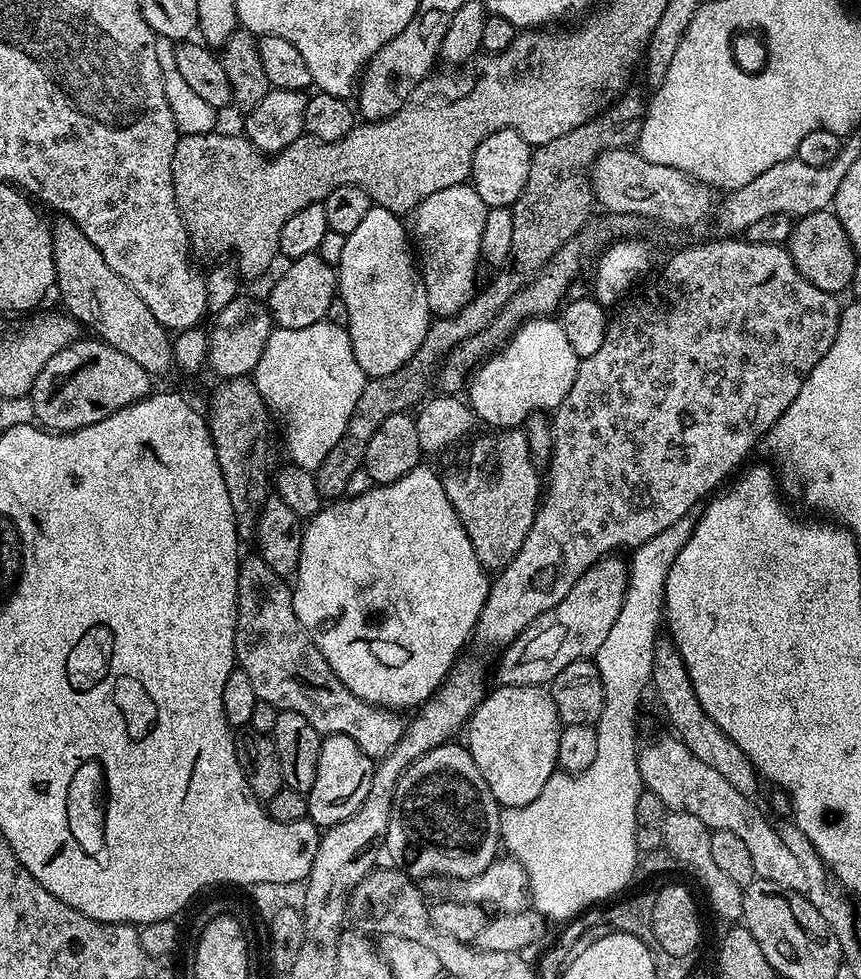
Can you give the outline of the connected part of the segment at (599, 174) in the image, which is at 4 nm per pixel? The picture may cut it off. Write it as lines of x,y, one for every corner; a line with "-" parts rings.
631,147
606,150
592,163
592,194
595,203
599,207
601,204
605,213
613,216
634,216
641,221
657,220
668,228
696,228
714,212
714,192
709,185
686,175
682,170
674,170
674,166
658,166
658,162
646,162
646,158
642,158
639,151

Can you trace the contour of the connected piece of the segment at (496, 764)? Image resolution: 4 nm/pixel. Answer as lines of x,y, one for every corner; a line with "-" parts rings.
534,684
493,687
485,695
484,701
473,710
466,725
466,747
474,758
474,766
482,770
482,778
486,778
486,786
490,786
490,794
494,794
501,809
521,808
534,802
534,798
542,794
546,782
558,768
561,727
560,715
552,700
551,691
547,687

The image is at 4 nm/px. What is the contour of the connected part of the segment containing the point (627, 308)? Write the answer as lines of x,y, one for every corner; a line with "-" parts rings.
746,238
720,239
724,240
692,244
689,248
674,253
665,262
664,269
655,273
656,280
649,279
639,291
629,295
611,313
601,348
595,354
590,354
590,358
580,361
574,386
570,386
570,394
562,398
562,402
550,416
552,455
546,464
546,487
542,492
540,506
536,509
536,517
518,554
506,567
499,569
497,576
500,577
491,581
482,614
476,623
474,636
477,641
480,639
482,647
496,648
495,650
507,648
514,638
518,638
518,634
522,634
522,630
526,630
526,626
530,626
530,622
546,614
546,610
558,606
558,602
562,602
566,594
574,590
574,582
578,582
578,578
582,578
582,574
586,574
586,570
590,570
599,560
619,553
619,548
635,550
642,546
642,542
655,540
658,534
674,526
674,522
689,515
693,511
691,508
707,492
715,493
733,475
731,472
751,454
752,447
767,437
778,418
786,414
790,402
798,398
798,390
802,390
802,382
806,382
810,370
814,370
814,366
822,362
822,354
830,350
830,342
834,342
834,334
838,334
841,301
836,301
839,299
833,293
818,290
814,282
802,278
785,245
759,244

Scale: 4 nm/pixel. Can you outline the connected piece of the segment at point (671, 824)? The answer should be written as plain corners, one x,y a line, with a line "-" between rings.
669,812
666,823
662,825
662,838
664,847
674,856
679,867
686,873
692,872
692,876
704,887
708,895
708,904
724,920
728,922
739,921
742,917
743,887
738,882
733,882
726,873
714,863
710,854
710,838
713,829
702,822
702,818
694,818
694,814
685,812

